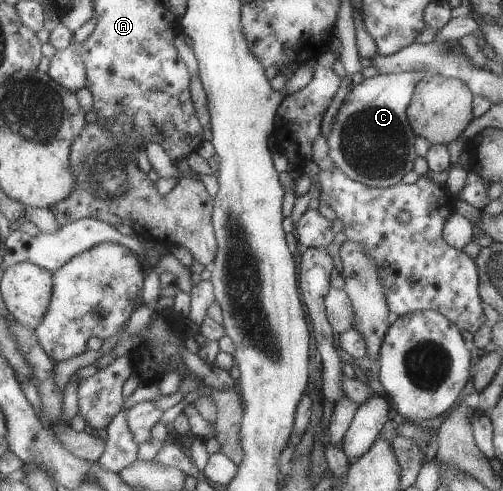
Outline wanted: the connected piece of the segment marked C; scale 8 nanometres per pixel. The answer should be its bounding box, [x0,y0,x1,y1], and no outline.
[326,70,434,188]

